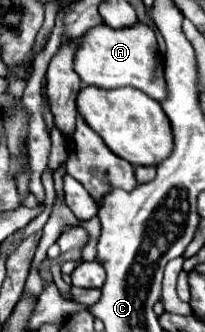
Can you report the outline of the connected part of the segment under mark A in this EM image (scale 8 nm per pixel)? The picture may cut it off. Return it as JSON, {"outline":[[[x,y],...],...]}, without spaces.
{"outline":[[[142,22],[122,30],[112,30],[106,24],[92,28],[78,46],[74,58],[74,70],[88,86],[98,86],[98,88],[132,86],[158,102],[166,100],[168,94],[168,84],[162,74],[164,68],[162,68],[162,56],[158,52],[156,34],[148,24]]]}

